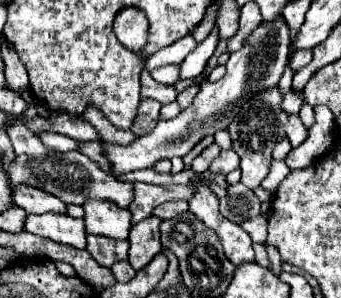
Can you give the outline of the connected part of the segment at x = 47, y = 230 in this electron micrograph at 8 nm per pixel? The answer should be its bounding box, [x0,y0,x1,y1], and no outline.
[26,212,86,250]

